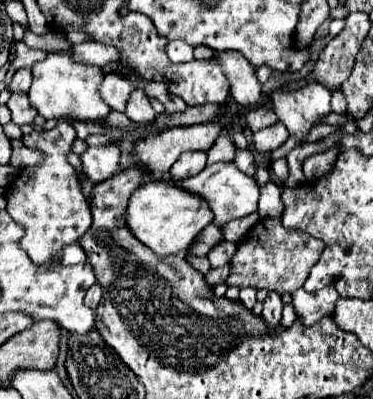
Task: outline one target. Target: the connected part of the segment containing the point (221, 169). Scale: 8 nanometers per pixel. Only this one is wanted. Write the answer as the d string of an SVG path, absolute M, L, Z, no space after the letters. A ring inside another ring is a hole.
M215 163L215 165L205 167L195 177L189 177L189 179L183 179L183 181L171 181L171 183L177 183L179 187L201 195L209 203L209 207L213 209L217 225L229 223L233 219L243 219L243 217L247 217L247 215L257 211L259 185L257 185L257 181L253 177L245 175L243 171L239 171L233 163Z

